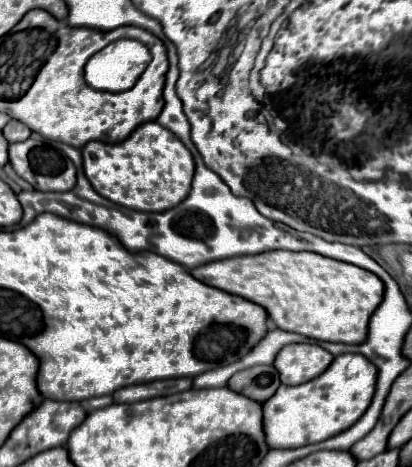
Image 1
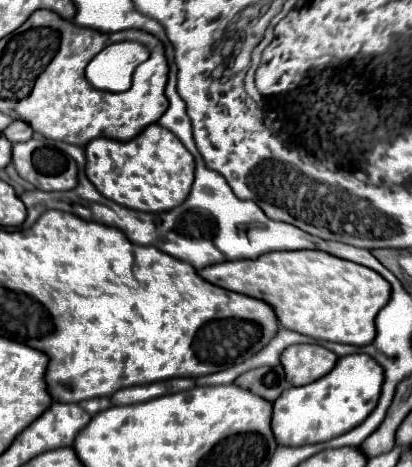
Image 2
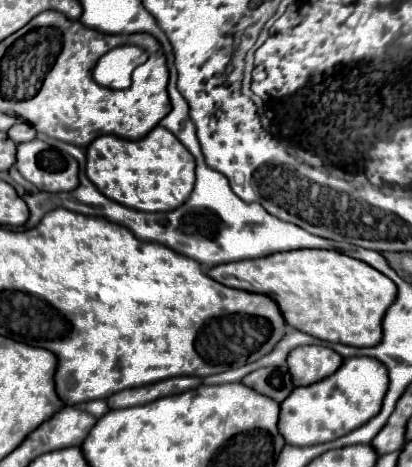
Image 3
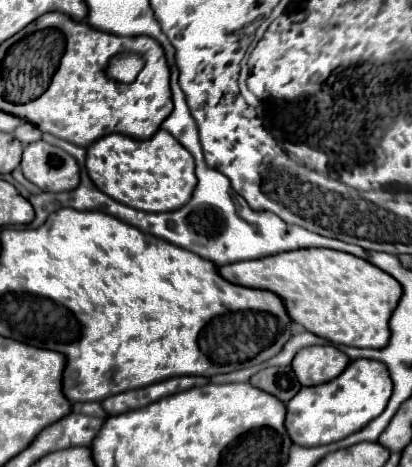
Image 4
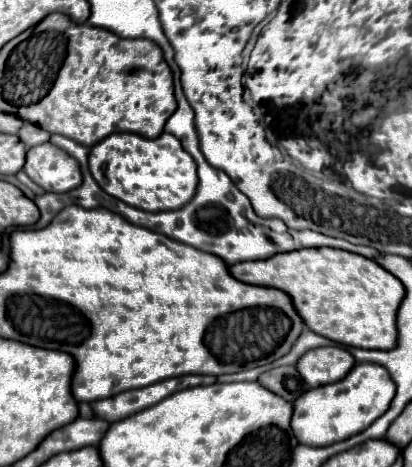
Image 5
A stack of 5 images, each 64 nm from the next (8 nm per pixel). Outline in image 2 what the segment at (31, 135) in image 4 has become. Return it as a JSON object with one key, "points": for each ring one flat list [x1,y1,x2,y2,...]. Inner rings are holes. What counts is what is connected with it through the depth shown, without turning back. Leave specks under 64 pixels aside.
{"points":[[14,120,14,122,4,130,4,136,6,136,12,144,16,144,16,142,26,142,26,140,32,138,32,134,34,134,34,130,32,130,28,124,24,124,22,120]]}

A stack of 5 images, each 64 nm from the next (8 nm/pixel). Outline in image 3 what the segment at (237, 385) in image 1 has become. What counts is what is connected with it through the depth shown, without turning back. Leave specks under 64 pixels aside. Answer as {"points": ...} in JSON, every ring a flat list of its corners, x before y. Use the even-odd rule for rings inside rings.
{"points":[[286,366,254,370,252,374,246,374,242,378,242,384,276,402,282,402,294,390,294,384]]}

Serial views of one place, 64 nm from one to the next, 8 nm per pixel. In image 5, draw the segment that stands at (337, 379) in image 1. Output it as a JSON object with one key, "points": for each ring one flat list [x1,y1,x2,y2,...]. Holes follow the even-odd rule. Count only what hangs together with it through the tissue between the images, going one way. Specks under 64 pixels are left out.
{"points":[[356,362,352,372,342,380,312,388,304,392,296,404,292,404,292,432,300,444,308,446,328,446,332,442,340,442,362,432,368,424,372,424,372,420,380,418,388,410,394,392,396,384,392,384,392,378,384,366]]}

